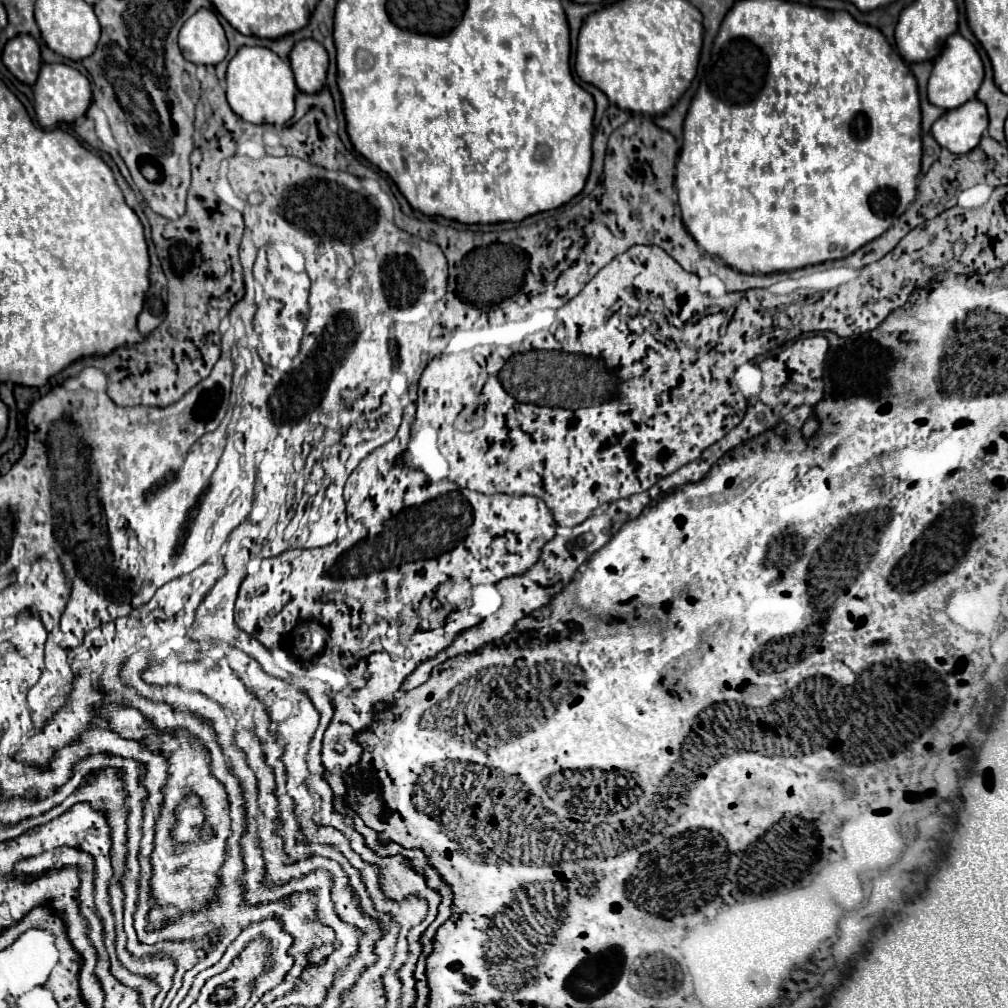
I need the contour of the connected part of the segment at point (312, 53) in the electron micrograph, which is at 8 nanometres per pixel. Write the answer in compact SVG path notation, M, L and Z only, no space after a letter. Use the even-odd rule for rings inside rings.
M302 39L290 51L290 65L300 91L318 93L326 83L328 53L314 39Z

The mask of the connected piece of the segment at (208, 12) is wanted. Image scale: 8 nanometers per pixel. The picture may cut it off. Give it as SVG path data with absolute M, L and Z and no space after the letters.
M198 9L178 33L182 55L194 65L216 65L228 53L228 41L218 15L212 9Z

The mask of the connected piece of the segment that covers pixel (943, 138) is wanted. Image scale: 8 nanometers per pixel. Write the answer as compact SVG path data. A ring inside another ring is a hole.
M970 99L970 103L964 103L954 111L946 111L940 119L936 119L932 135L938 145L950 153L968 153L978 145L986 127L986 105L978 99Z

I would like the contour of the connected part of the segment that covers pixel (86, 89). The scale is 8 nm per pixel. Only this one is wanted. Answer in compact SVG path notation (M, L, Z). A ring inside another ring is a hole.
M64 63L42 65L38 81L34 85L34 111L40 127L52 127L56 123L72 123L74 119L86 113L90 101L92 101L90 81L78 69L68 67Z

